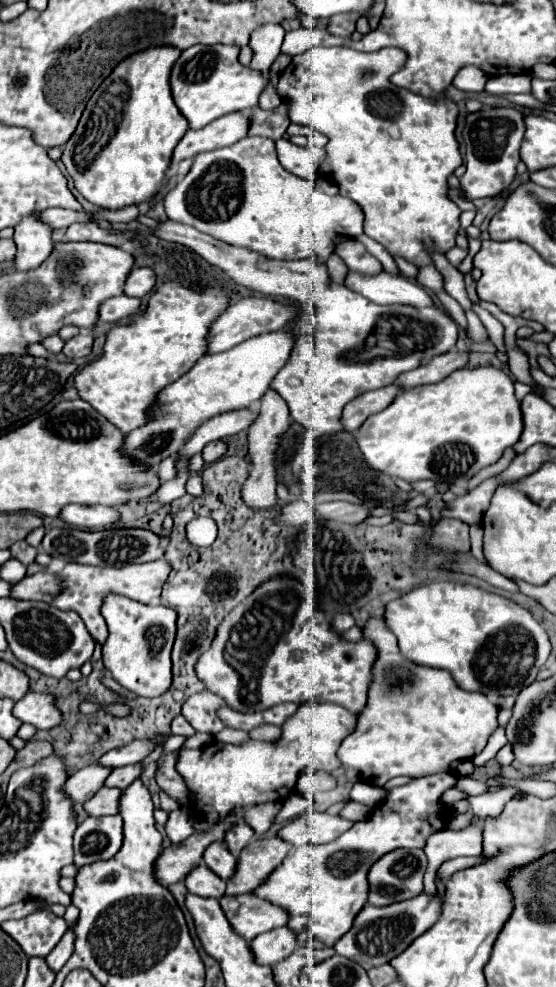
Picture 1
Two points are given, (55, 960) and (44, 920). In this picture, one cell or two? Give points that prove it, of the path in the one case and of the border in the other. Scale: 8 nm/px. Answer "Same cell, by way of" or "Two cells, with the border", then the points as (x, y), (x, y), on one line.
Two cells, with the border (46, 959), (46, 956), (50, 954), (50, 952), (56, 947), (56, 944), (60, 942), (62, 936), (64, 936), (64, 934), (71, 927)

